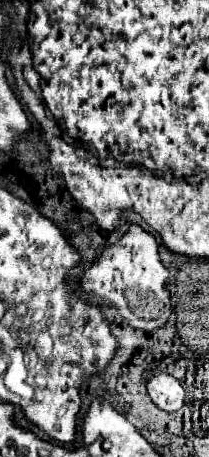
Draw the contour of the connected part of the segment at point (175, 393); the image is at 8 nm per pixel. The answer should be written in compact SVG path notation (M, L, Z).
M170 374L154 376L148 382L148 394L152 402L166 412L178 412L184 406L184 388Z

